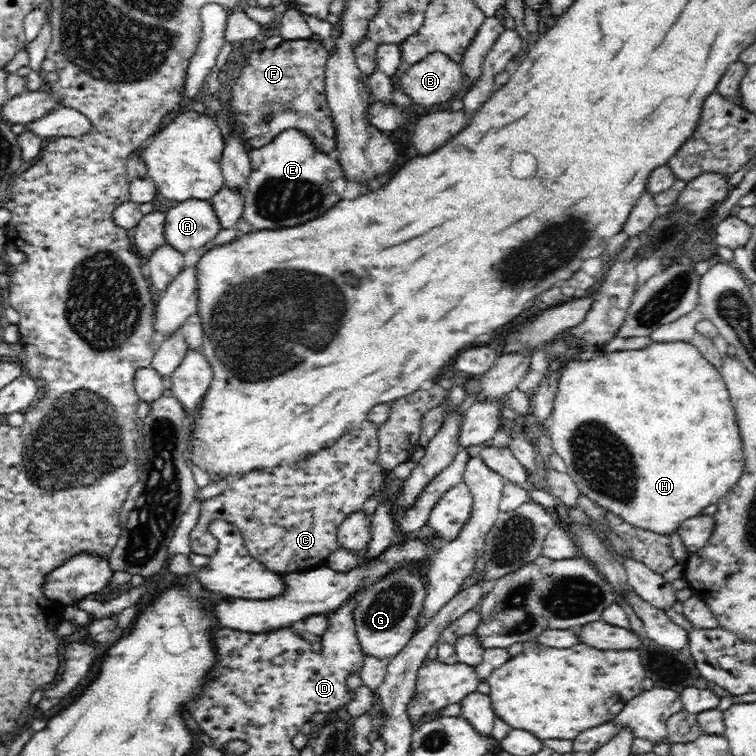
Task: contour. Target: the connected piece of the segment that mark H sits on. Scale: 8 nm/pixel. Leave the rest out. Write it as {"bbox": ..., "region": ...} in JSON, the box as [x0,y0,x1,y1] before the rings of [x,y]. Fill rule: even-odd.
{"bbox":[545,340,746,535],"region":[[[682,340],[653,341],[646,348],[606,352],[592,360],[568,362],[559,374],[556,400],[554,400],[548,420],[545,420],[545,426],[552,439],[554,453],[558,454],[565,462],[567,473],[576,483],[580,493],[596,503],[598,507],[602,507],[603,510],[617,514],[624,522],[656,534],[670,535],[678,530],[681,522],[698,516],[706,507],[717,504],[742,476],[746,460],[728,388],[722,380],[720,372],[716,371],[714,364],[708,363],[691,342]]]}

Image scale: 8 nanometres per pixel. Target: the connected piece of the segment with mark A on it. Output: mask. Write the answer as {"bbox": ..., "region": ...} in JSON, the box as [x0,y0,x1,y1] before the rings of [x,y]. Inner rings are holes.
{"bbox":[163,199,221,253],"region":[[[190,199],[165,212],[163,229],[166,242],[185,253],[213,242],[221,226],[209,201]]]}

